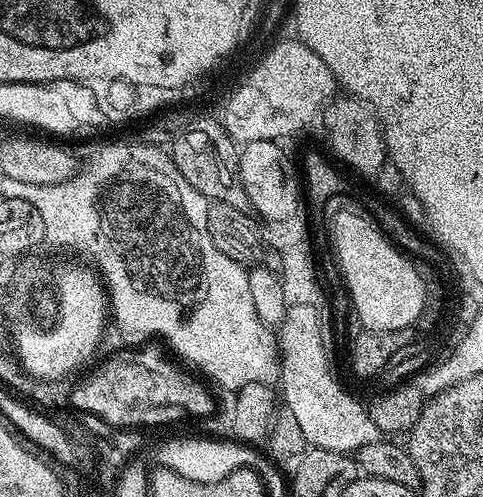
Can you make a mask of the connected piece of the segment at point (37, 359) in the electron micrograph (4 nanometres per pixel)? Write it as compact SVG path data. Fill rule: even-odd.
M86 263L67 264L54 271L53 286L57 288L57 296L55 296L55 303L63 310L63 322L56 322L53 332L33 332L28 329L23 336L21 336L21 352L25 362L33 362L30 372L37 374L45 374L45 376L55 376L55 374L65 373L65 370L71 370L75 364L83 363L88 356L91 356L93 342L95 338L103 338L103 328L101 328L104 320L107 320L107 295L106 289L102 283L102 277L98 271L87 265Z

